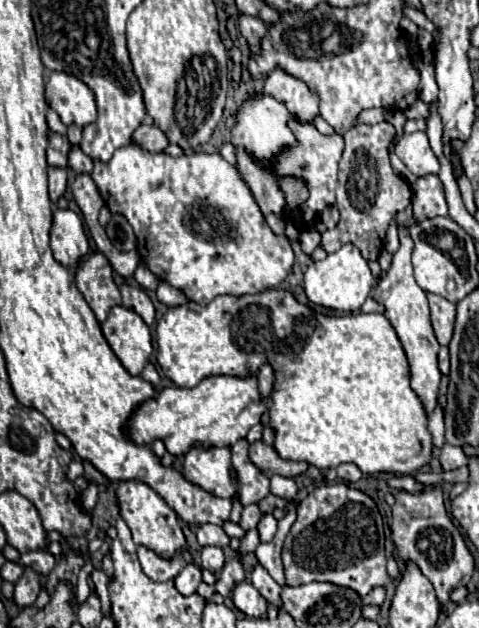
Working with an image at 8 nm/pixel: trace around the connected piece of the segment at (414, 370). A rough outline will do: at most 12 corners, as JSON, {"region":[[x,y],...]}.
{"region":[[414,243],[400,249],[374,299],[406,351],[410,385],[424,411],[436,407],[440,345],[426,293],[410,263]]}

